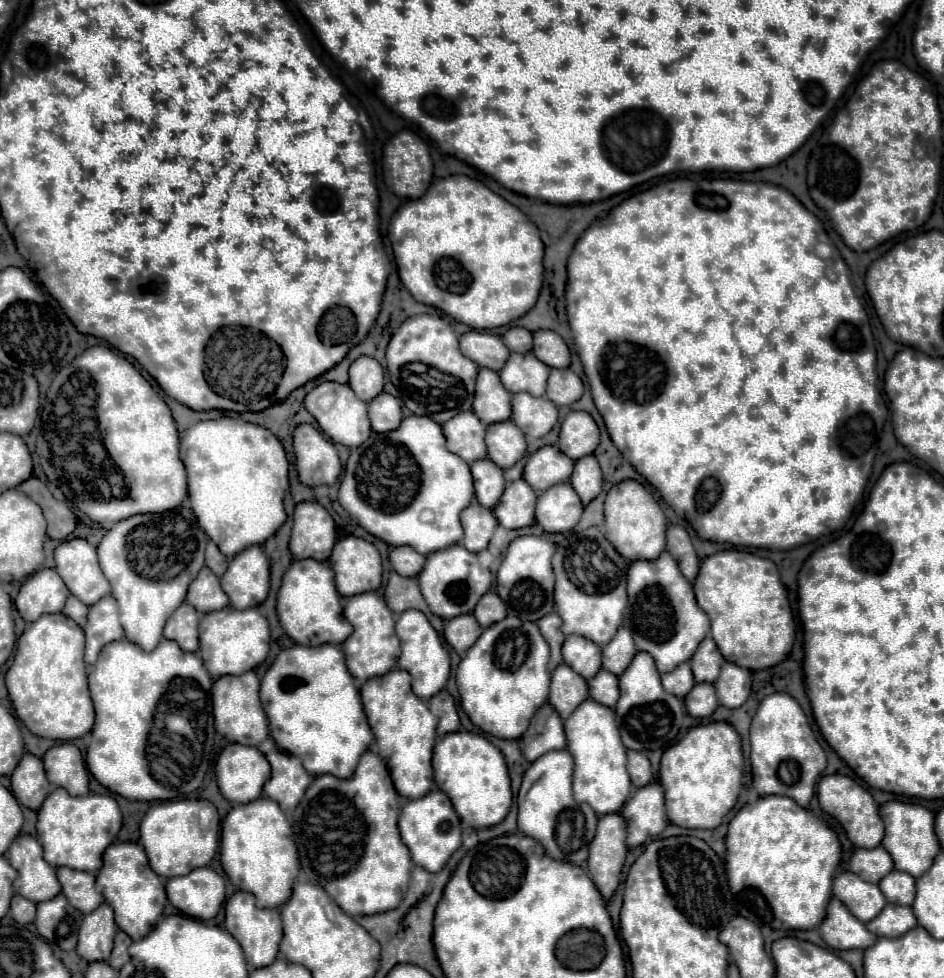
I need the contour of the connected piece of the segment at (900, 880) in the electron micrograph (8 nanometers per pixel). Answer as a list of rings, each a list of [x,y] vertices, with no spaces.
[[[892,870],[888,876],[884,876],[884,880],[880,880],[878,886],[892,904],[910,906],[916,898],[916,878],[900,870]]]

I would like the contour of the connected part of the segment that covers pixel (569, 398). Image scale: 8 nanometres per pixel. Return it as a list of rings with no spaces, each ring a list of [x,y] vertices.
[[[554,368],[550,372],[546,396],[554,404],[558,404],[558,406],[570,406],[572,402],[580,400],[582,390],[584,390],[582,380],[570,368],[564,368],[564,370],[556,370]]]

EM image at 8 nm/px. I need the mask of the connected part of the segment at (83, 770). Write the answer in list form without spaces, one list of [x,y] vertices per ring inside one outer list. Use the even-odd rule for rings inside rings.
[[[56,744],[44,754],[42,760],[48,780],[54,786],[68,790],[72,796],[84,796],[90,792],[90,774],[82,752],[74,744]]]

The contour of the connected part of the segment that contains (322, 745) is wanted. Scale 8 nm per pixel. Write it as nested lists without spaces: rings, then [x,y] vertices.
[[[294,644],[290,648],[284,648],[262,678],[260,702],[266,710],[266,716],[270,722],[270,734],[274,738],[276,746],[282,752],[298,756],[302,760],[304,768],[312,776],[332,774],[336,778],[352,778],[360,756],[370,748],[370,744],[374,740],[372,730],[368,728],[362,704],[360,704],[360,692],[344,664],[344,652],[340,646]]]

